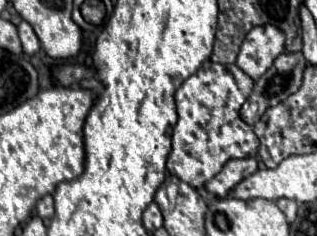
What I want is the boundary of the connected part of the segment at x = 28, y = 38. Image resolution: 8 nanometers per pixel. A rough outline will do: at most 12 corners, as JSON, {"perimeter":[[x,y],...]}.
{"perimeter":[[21,22],[19,38],[25,54],[39,52],[41,44],[33,28]]}

